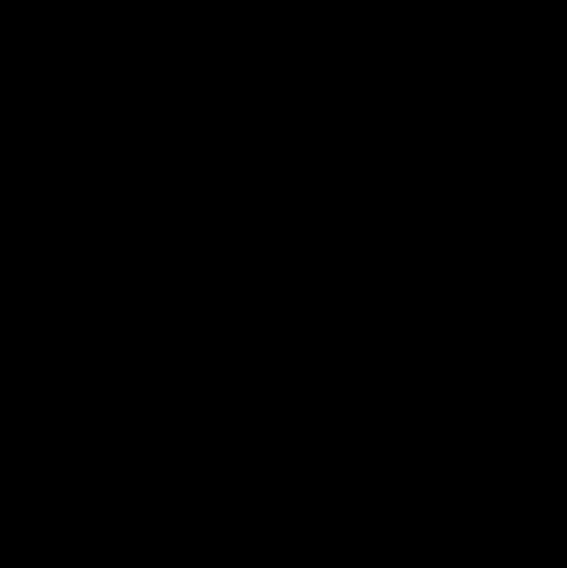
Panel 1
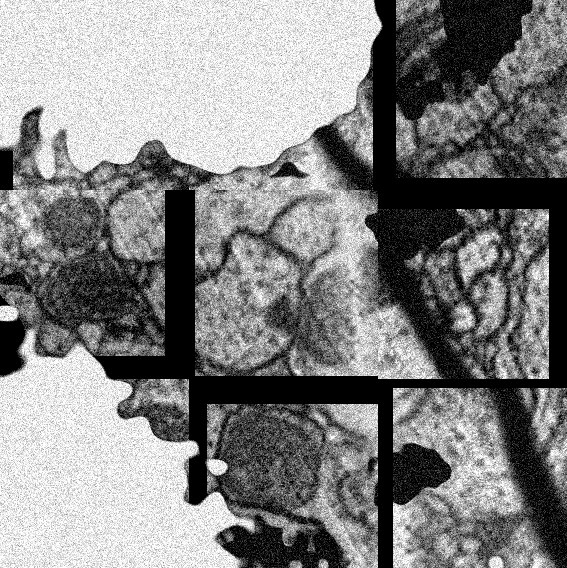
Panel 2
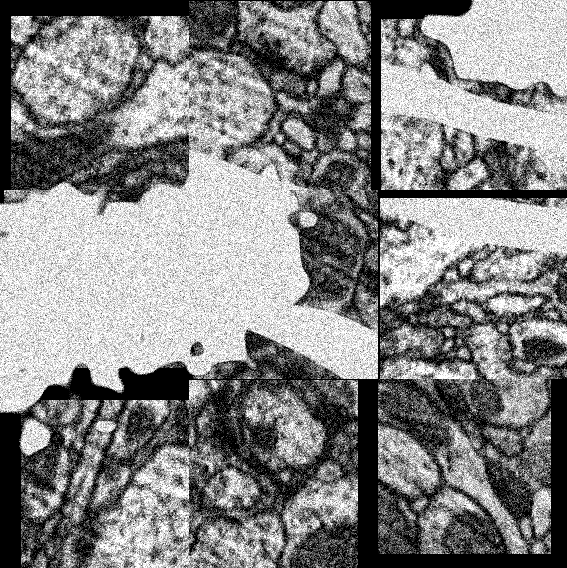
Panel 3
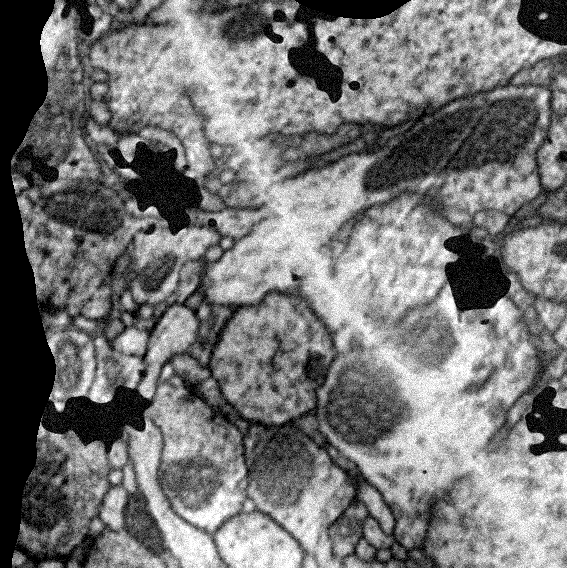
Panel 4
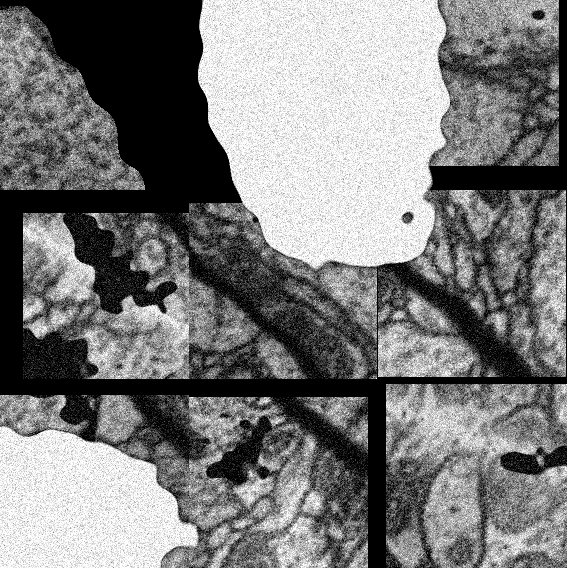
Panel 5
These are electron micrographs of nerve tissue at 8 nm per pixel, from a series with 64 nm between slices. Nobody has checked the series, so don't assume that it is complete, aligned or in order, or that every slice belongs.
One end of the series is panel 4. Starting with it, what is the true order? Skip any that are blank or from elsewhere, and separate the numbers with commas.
4, 3, 5, 2

